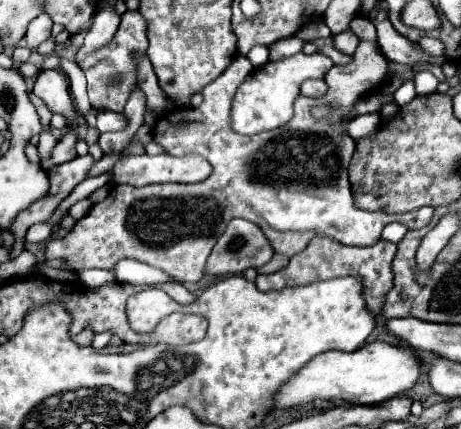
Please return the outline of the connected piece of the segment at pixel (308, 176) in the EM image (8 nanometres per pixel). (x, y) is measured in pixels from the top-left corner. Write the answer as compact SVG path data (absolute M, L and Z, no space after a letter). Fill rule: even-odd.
M361 40L353 54L353 60L347 66L333 66L325 74L325 82L329 86L325 96L299 96L295 116L287 126L255 136L241 136L231 128L231 104L237 88L245 82L251 70L251 62L245 56L237 56L217 80L203 88L203 104L199 108L174 108L161 115L153 126L153 142L161 145L169 155L181 157L182 142L189 144L191 150L201 148L199 154L211 158L209 164L213 166L213 172L209 174L209 178L197 184L151 184L143 188L133 188L127 184L113 186L109 196L103 202L93 204L89 214L77 220L67 236L47 242L47 260L65 258L69 270L77 272L81 268L111 270L117 260L135 258L139 262L167 272L171 278L183 276L175 280L187 282L185 276L203 276L203 262L211 252L209 248L213 248L213 244L223 234L231 218L245 218L249 222L255 222L263 230L267 240L273 244L273 250L285 256L295 256L297 252L301 252L315 236L327 236L345 246L372 246L381 238L386 224L399 222L412 230L421 229L429 224L433 208L419 208L407 214L373 214L353 206L351 188L347 180L347 166L357 148L357 142L345 132L345 124L355 118L353 108L361 100L361 96L369 94L371 90L377 90L393 76L387 58L379 50L379 46L375 46L375 42ZM319 102L335 102L335 106L339 106L339 114L335 118L327 118L327 122L315 122L311 118L311 106L317 106Z

